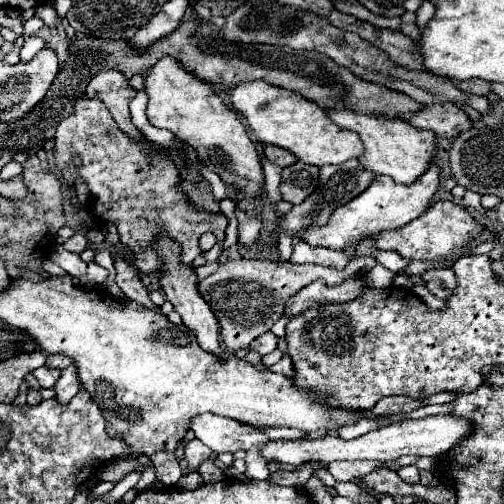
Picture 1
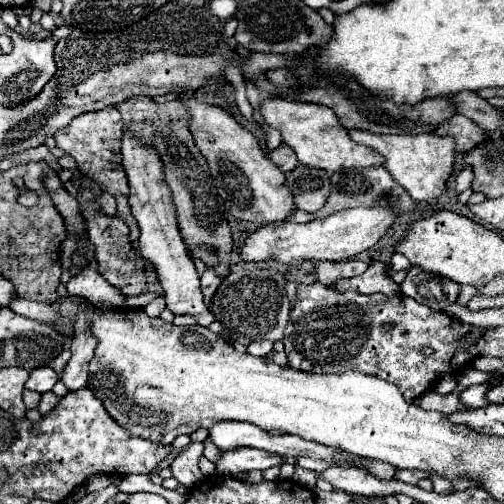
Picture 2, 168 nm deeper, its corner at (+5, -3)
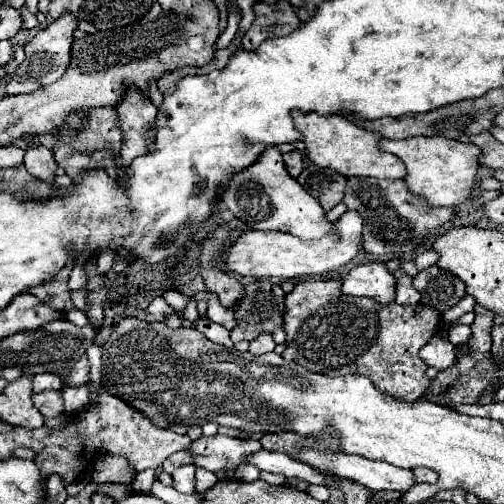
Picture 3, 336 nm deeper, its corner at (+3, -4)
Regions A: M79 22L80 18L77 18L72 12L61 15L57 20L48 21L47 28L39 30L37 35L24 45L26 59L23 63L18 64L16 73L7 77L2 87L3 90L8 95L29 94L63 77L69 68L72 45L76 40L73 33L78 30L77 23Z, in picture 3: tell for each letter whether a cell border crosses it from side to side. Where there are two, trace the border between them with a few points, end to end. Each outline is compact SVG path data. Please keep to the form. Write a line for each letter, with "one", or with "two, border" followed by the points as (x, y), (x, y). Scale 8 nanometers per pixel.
A: one

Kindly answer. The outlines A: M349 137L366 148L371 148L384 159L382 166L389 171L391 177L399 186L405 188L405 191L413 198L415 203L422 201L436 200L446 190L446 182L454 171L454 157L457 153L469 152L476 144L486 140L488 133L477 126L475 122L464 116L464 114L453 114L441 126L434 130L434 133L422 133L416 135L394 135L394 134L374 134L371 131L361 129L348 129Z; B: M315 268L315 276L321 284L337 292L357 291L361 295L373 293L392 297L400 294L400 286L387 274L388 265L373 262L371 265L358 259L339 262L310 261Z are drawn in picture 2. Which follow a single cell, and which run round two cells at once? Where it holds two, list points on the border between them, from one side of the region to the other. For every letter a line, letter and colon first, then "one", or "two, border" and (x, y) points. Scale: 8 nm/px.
A: two, border (434, 133), (449, 136), (453, 140), (456, 151)
B: two, border (368, 265), (361, 273), (353, 277), (336, 279), (329, 286)

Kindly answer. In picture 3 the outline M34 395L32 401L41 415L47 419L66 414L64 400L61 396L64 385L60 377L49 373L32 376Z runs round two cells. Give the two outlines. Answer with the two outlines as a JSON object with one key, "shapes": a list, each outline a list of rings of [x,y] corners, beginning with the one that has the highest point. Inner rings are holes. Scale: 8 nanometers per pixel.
{"shapes":[[[[40,373],[32,376],[32,388],[34,394],[41,393],[47,390],[63,390],[64,385],[60,377],[49,373]]],[[[47,390],[33,395],[32,401],[43,417],[49,419],[66,414],[61,392],[62,390]]]]}

